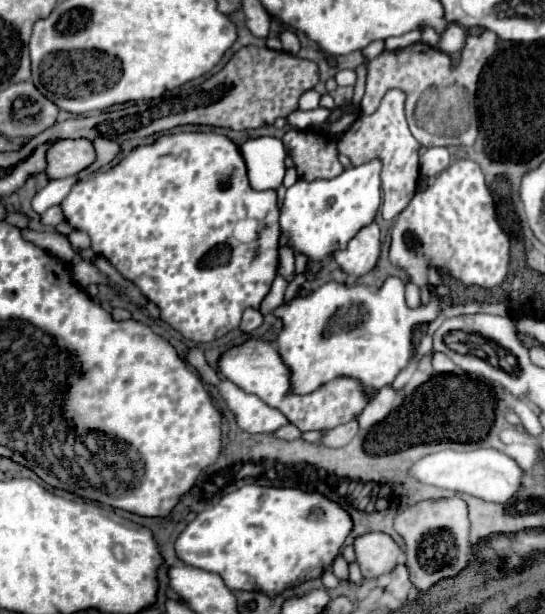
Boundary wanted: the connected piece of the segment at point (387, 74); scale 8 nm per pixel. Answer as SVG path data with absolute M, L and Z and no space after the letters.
M490 30L482 32L482 36L470 36L466 40L466 46L462 48L460 52L460 58L452 62L452 58L446 54L446 52L438 52L438 50L432 50L432 48L426 48L424 44L414 44L414 46L408 46L408 48L402 48L402 50L396 50L396 52L384 52L380 54L378 58L374 58L370 64L368 64L368 78L366 78L366 94L362 98L362 108L360 108L360 114L372 114L382 96L390 90L390 88L398 88L398 90L404 90L406 92L406 108L408 108L408 116L410 116L410 130L414 134L414 138L422 144L422 146L432 146L434 140L430 132L422 130L420 126L416 126L414 122L414 108L416 108L416 102L420 98L420 94L430 88L430 86L450 86L450 84L458 84L458 86L464 86L468 92L476 92L476 86L478 86L478 78L480 78L480 72L482 68L486 66L486 62L494 56L496 52L496 46L498 46L498 36Z

